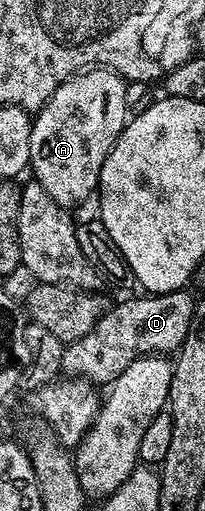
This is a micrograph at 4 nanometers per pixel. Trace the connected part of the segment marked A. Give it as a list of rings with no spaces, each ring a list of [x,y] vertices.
[[[90,68],[55,88],[44,108],[36,111],[31,128],[31,174],[59,205],[74,208],[94,197],[103,160],[125,131],[125,89],[127,83],[120,74]]]

